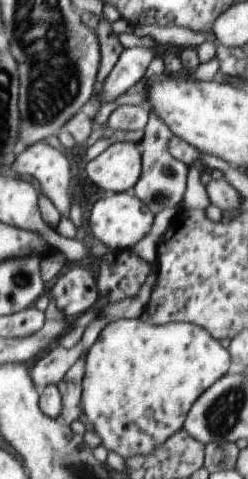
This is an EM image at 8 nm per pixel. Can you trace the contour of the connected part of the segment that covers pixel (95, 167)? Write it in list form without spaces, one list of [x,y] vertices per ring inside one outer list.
[[[118,142],[89,160],[85,171],[90,181],[104,191],[128,192],[140,181],[143,162],[144,156],[134,143]]]

